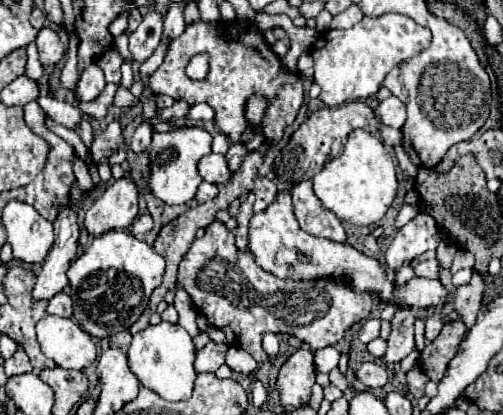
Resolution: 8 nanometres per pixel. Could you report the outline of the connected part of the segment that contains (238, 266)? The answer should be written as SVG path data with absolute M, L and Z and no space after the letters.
M222 222L206 226L206 234L192 242L190 252L180 262L178 282L194 300L200 314L214 322L216 328L230 326L238 344L254 356L256 362L268 360L262 350L262 336L266 332L290 334L306 342L312 350L334 346L346 330L364 320L372 308L368 292L352 292L346 284L334 280L294 282L280 280L256 266L250 250L238 250L234 234Z

